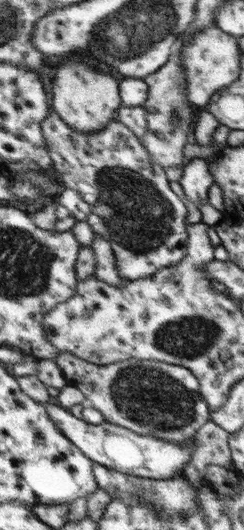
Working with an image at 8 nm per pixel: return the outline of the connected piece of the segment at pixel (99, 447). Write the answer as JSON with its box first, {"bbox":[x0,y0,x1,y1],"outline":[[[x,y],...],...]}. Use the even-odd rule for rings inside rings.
{"bbox":[46,401,198,479],"outline":[[[56,401],[46,403],[48,413],[58,424],[58,427],[67,435],[86,455],[101,465],[132,476],[143,479],[173,479],[181,475],[181,469],[191,462],[193,452],[198,447],[195,438],[186,443],[172,443],[154,436],[143,436],[133,430],[113,424],[89,424],[85,419],[73,416],[71,412]]]}

